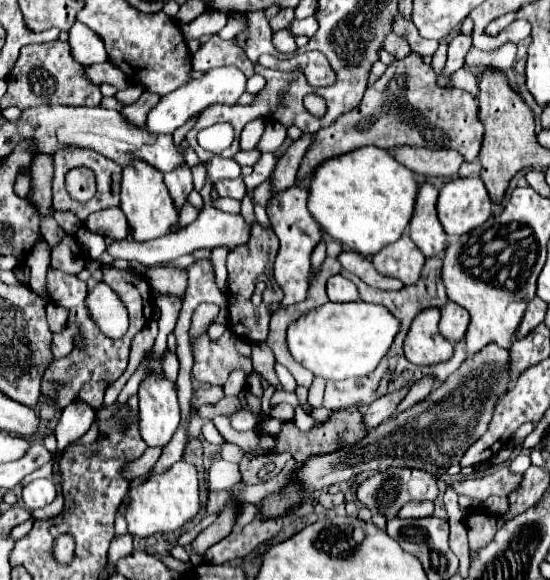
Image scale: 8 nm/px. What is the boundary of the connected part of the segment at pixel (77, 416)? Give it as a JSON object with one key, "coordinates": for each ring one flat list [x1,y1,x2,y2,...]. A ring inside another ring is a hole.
{"coordinates":[[71,402,55,428,55,438,57,438,58,448,53,456,53,474,60,473,59,460,61,459,61,450,69,444,81,438,93,424,95,420,95,410,83,402]]}

